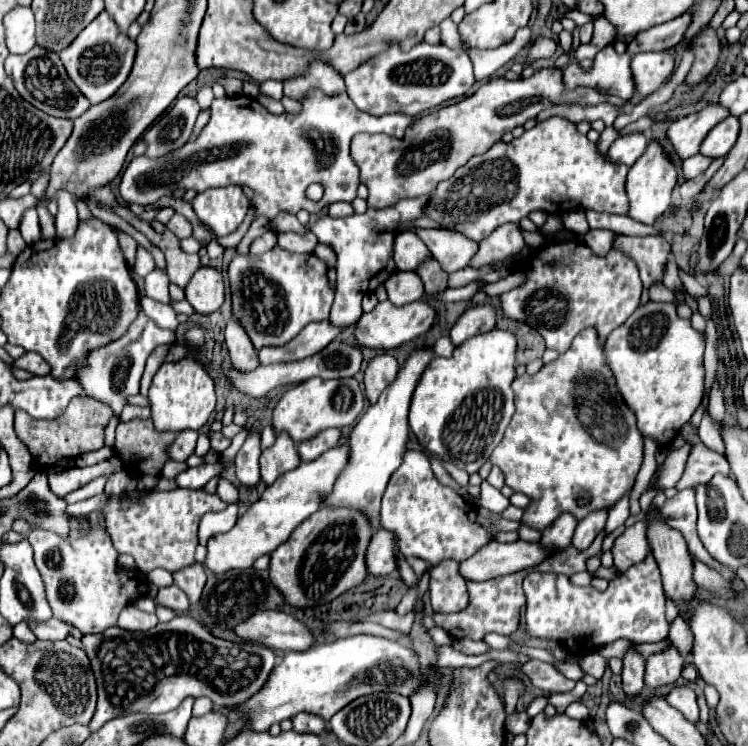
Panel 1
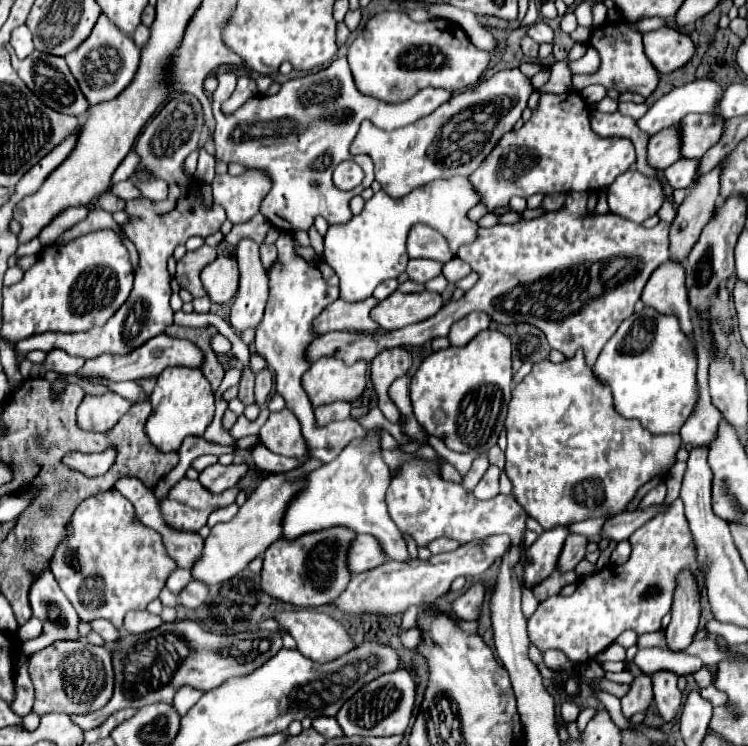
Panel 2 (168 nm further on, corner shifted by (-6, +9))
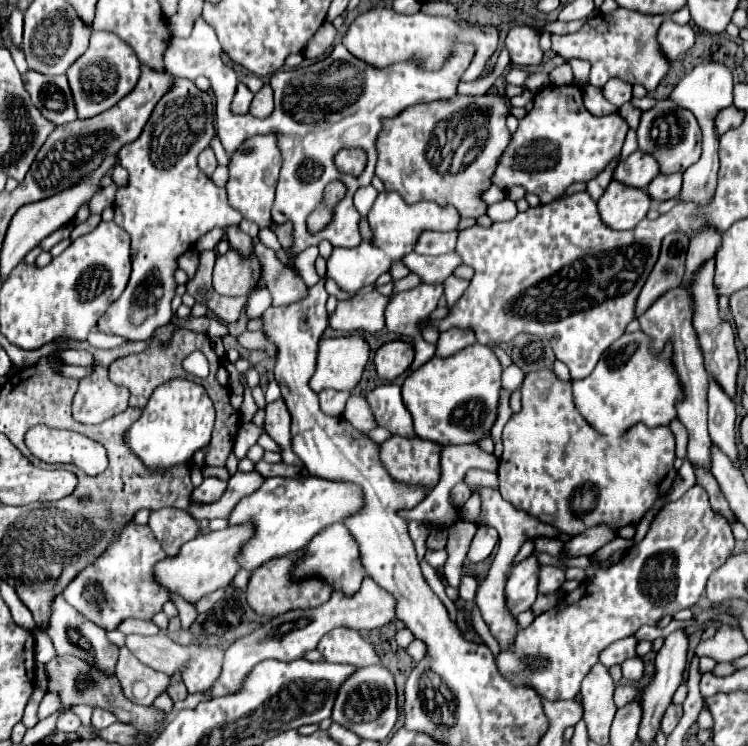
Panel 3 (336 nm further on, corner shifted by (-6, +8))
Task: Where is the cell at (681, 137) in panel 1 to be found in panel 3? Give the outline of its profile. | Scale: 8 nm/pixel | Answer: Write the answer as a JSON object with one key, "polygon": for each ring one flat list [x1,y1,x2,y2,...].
{"polygon":[[636,150,624,162,620,162,614,170,614,178,626,186,644,188,658,176,658,164,650,154,642,154]]}

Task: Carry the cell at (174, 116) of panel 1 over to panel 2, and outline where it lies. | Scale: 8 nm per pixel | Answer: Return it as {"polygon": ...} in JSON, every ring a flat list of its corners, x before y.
{"polygon":[[174,93,162,105,162,109,148,121,144,131,140,133,138,141,134,143,132,151,138,153,140,163,136,171,146,171,152,179,162,179,168,183,168,197,164,201,152,199,130,199,126,201,124,211,128,213,128,221,122,225,124,235,134,243,138,249,138,269,134,273,134,289,126,303,110,317,102,327,94,327,86,333,44,333,28,337,26,341,18,341,14,345,18,365,24,361,28,351,40,349,64,349,70,355,78,355,84,359,94,359,102,353,126,353,136,349,154,335,160,335,168,325,172,325,172,309,170,309,170,275,166,269,166,261,170,259,174,247,184,245,192,235,212,235,220,231,222,223,226,221,226,211,222,205,212,203,206,207,202,195,196,201,196,181,192,175,186,173,184,161,186,157,198,147,198,139,204,127,202,105,194,95]]}

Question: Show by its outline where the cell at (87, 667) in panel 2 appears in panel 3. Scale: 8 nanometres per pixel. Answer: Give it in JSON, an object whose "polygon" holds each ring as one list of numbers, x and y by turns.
{"polygon":[[62,656,62,660,60,658,50,660,46,664,46,676,48,676,48,692,58,694,64,708,74,706,74,704,88,704,88,706,94,706,94,708,104,708,104,710,114,712,120,722,132,724,132,726,136,726,140,730,154,730,158,720,166,720,164,714,156,712,152,706,138,706,138,704,130,702,124,696,116,674,108,676,102,670,94,670,94,666,82,662,80,658]]}

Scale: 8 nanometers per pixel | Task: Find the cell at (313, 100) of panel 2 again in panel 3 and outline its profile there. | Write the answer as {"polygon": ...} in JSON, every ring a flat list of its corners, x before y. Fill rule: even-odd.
{"polygon":[[202,18,196,20,194,30,188,38,174,38,164,54,164,66,170,74,182,76,188,80,196,80,198,76,206,76,210,80,212,92,216,100,216,134,222,140,222,146,228,154,234,154,238,146,256,136,256,134,276,134,278,148,282,152,282,170,276,186,276,200,272,206,272,220,276,224,284,224,290,220,294,224,294,246,292,254,296,256,304,248,318,244,320,240,330,240,332,246,354,248,362,242,358,232,360,214,352,204,352,196,360,186,368,186,374,178,376,166,376,150,374,140,382,128,382,118,398,116,402,110,456,96,458,82,468,68,474,48,456,44,452,58,440,72,424,72,412,62,402,62,388,66,384,70,374,70,366,62,348,54,342,44,336,44,332,52,306,68,296,70,280,70,272,74,270,84,274,88,276,108,268,118,256,118,252,114,236,116,230,112,230,102,239,83,237,73,222,64,220,60,220,44,212,26,208,26],[344,148,362,148,368,156,368,164,362,174,338,174,334,164,334,156],[332,180,342,180,348,186,346,196,336,204,332,212,332,220,328,230,320,230,312,234,306,226,308,216,314,208,324,200,324,186]]}

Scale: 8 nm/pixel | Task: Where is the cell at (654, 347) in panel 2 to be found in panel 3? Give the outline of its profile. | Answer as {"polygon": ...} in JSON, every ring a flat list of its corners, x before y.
{"polygon":[[642,330,626,332,602,354,590,376,572,382,578,412,600,434,618,436,636,422,650,428,668,426,676,418,674,402,682,398,682,386,678,386,678,376,670,366,670,346,662,354,654,354,650,346,650,336,642,334]]}

